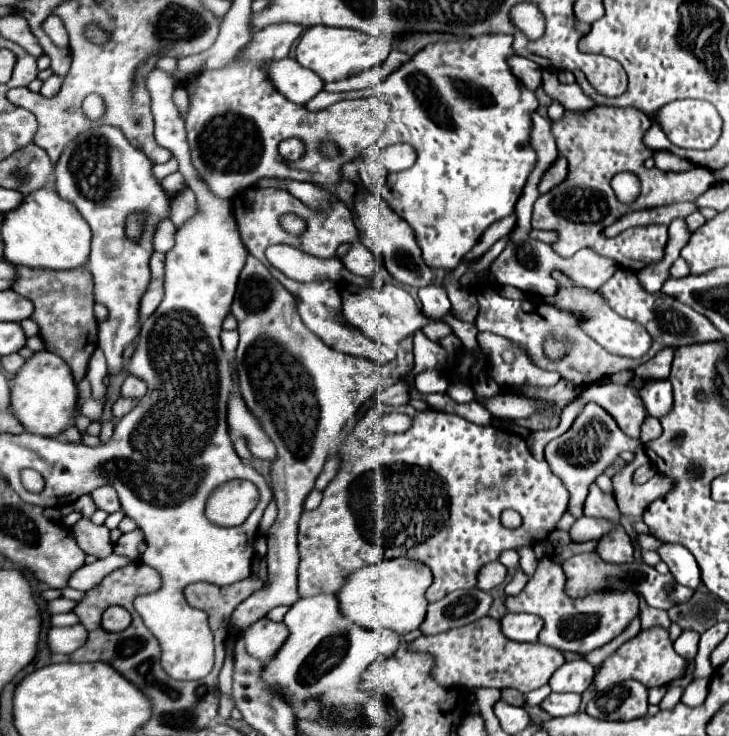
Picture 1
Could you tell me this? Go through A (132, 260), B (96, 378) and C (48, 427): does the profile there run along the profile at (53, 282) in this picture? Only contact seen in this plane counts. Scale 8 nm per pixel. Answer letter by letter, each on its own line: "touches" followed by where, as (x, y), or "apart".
A: touches (93, 282)
B: touches (88, 363)
C: touches (65, 362)

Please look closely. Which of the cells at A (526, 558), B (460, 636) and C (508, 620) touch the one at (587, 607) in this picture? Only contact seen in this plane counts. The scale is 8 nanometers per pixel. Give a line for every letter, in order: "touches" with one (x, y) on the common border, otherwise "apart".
A: touches (535, 569)
B: touches (553, 647)
C: touches (531, 614)

